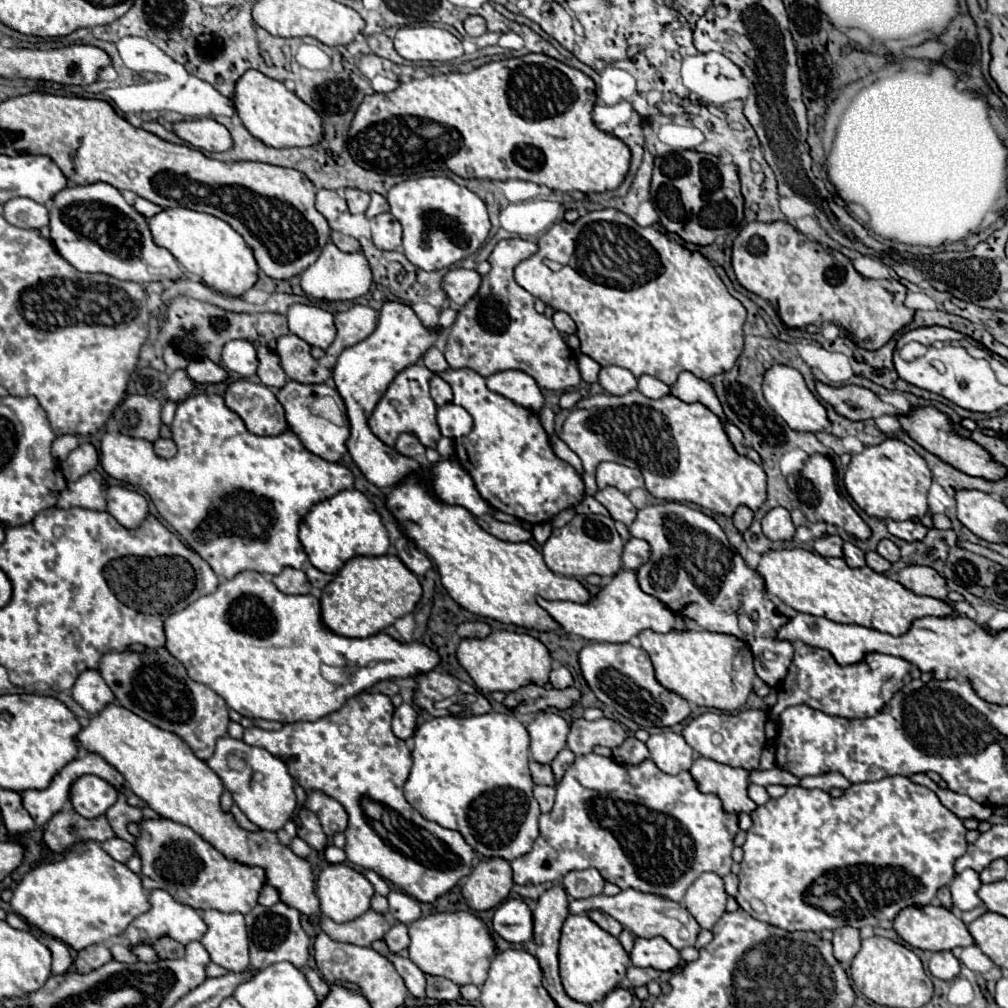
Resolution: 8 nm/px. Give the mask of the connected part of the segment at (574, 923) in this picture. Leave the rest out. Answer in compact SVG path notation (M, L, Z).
M569 915L561 929L559 941L559 973L565 993L585 1005L603 1001L607 993L611 993L617 983L625 977L629 967L629 955L617 941L617 937L609 935L601 927L597 927L587 915Z

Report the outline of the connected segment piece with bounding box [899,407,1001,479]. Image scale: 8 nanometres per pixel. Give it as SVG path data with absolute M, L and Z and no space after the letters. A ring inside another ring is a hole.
M921 407L915 409L909 415L903 415L899 419L899 423L903 425L903 429L919 443L923 445L927 451L933 451L935 455L941 455L941 459L945 459L945 463L953 463L953 467L957 467L959 471L965 471L967 475L973 477L985 477L985 479L1001 479L1001 467L997 467L997 463L993 463L991 455L979 447L977 443L973 443L971 439L959 437L953 427L951 421L945 413L937 411L935 407Z

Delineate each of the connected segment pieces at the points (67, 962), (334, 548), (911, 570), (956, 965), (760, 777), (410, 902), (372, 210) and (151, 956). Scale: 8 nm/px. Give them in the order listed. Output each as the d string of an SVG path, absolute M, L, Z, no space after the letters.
M45 937L45 945L51 949L53 953L53 975L65 975L73 963L71 959L71 953L69 953L69 947L53 937Z
M357 489L339 491L335 497L317 503L303 519L299 527L299 539L307 551L309 561L325 573L337 573L353 557L379 557L389 549L389 535L379 513L375 511L375 505Z
M911 565L905 567L897 581L911 589L917 595L929 595L929 597L937 597L937 599L945 599L947 597L947 585L945 579L931 567L919 567L919 565Z
M939 951L939 953L933 953L933 957L929 959L929 971L937 979L951 981L959 975L961 963L953 957L951 951Z
M773 767L773 769L767 769L767 771L761 771L761 769L753 769L751 775L749 775L749 781L755 783L755 785L783 785L783 787L793 787L799 783L799 779L785 771L785 769L779 769L779 767Z
M391 891L389 893L389 915L401 923L413 923L415 919L421 917L421 909L419 903L409 897L403 891Z
M371 193L371 203L369 203L369 209L365 211L365 217L367 219L373 219L375 215L385 213L385 211L389 211L387 199L383 195L379 195L379 193Z
M141 945L141 947L133 947L131 949L141 961L145 961L145 963L153 963L153 961L159 961L161 957L157 955L157 951L151 947L151 945Z

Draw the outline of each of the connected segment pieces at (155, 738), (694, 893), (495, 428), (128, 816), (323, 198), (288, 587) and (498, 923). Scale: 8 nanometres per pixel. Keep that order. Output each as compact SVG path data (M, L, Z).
M109 703L89 719L89 725L77 733L75 741L85 751L97 753L111 767L115 767L125 777L127 787L157 815L191 827L231 859L265 867L267 883L275 885L281 891L281 901L297 907L311 921L321 915L313 889L315 879L311 865L305 859L297 857L289 847L283 847L275 833L249 833L235 823L231 813L223 813L219 805L221 779L207 767L205 761L193 755L181 737L151 725L119 703Z
M703 873L685 893L683 907L695 917L703 929L711 929L725 913L727 893L723 879L713 873Z
M447 369L439 377L451 385L453 403L465 407L473 417L471 433L455 441L455 459L473 477L477 491L493 509L535 525L581 503L585 497L583 479L553 453L537 413L489 391L485 379L473 369Z
M123 789L119 792L117 802L107 810L106 817L115 834L134 845L135 837L128 832L127 824L141 821L144 815L141 809L131 808L130 805L123 804L127 798L127 791L129 789Z
M319 189L319 191L317 191L315 209L317 209L327 221L333 221L333 219L339 217L339 213L347 211L347 203L345 203L345 199L341 199L341 195L339 195L337 191Z
M285 567L279 575L273 577L273 583L281 593L287 593L287 595L305 595L311 591L311 583L307 575L293 567Z
M507 899L495 909L493 929L509 943L525 943L533 937L533 915L521 899Z

